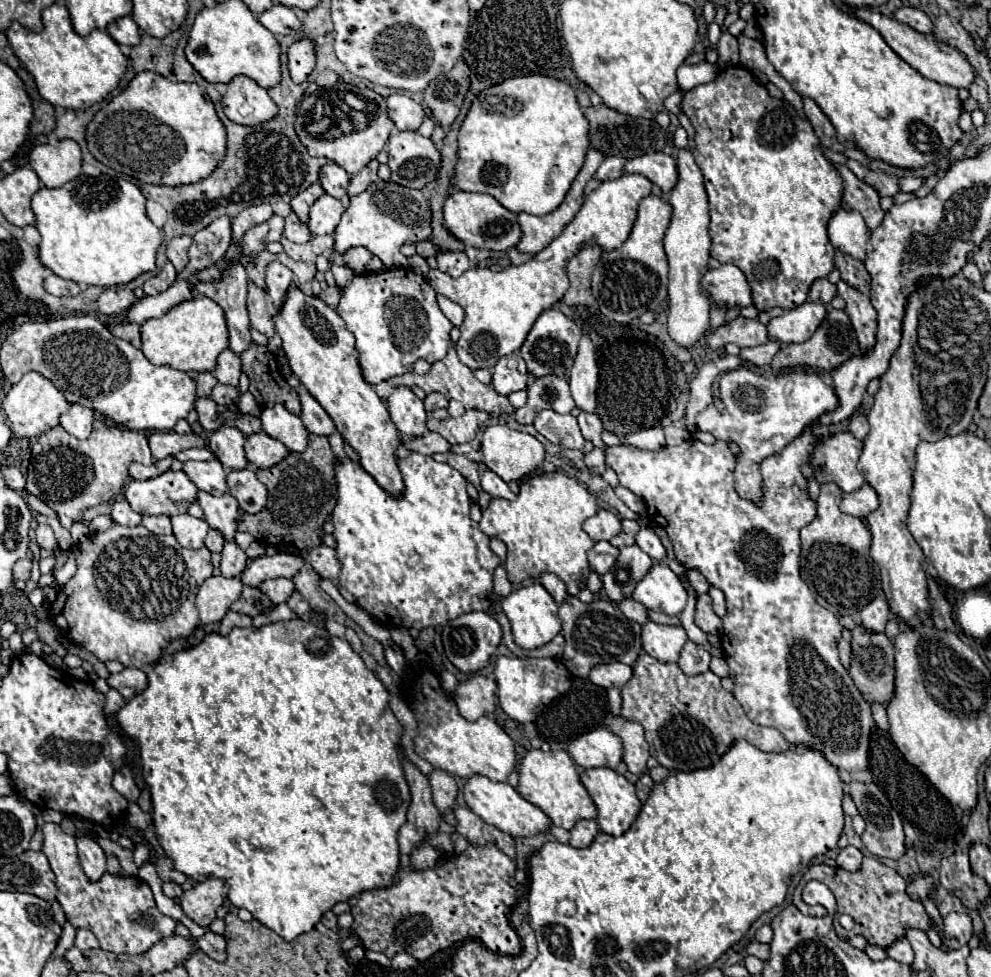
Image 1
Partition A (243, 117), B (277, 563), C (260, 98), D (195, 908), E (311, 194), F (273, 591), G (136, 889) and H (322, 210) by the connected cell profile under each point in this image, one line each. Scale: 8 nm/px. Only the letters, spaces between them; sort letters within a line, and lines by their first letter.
A C
B
D
E
F
G
H

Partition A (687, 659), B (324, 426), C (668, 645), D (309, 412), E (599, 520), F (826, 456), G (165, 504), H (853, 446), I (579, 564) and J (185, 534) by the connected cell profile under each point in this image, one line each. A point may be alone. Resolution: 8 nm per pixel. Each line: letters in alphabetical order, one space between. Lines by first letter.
A
B D
C
E
F H
G
I
J

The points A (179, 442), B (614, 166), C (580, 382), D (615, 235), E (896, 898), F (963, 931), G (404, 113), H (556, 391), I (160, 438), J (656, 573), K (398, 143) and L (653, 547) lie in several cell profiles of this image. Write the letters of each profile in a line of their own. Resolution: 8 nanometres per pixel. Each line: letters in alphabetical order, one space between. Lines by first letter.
A I
B
C
D
E
F
G
H
J
K
L

